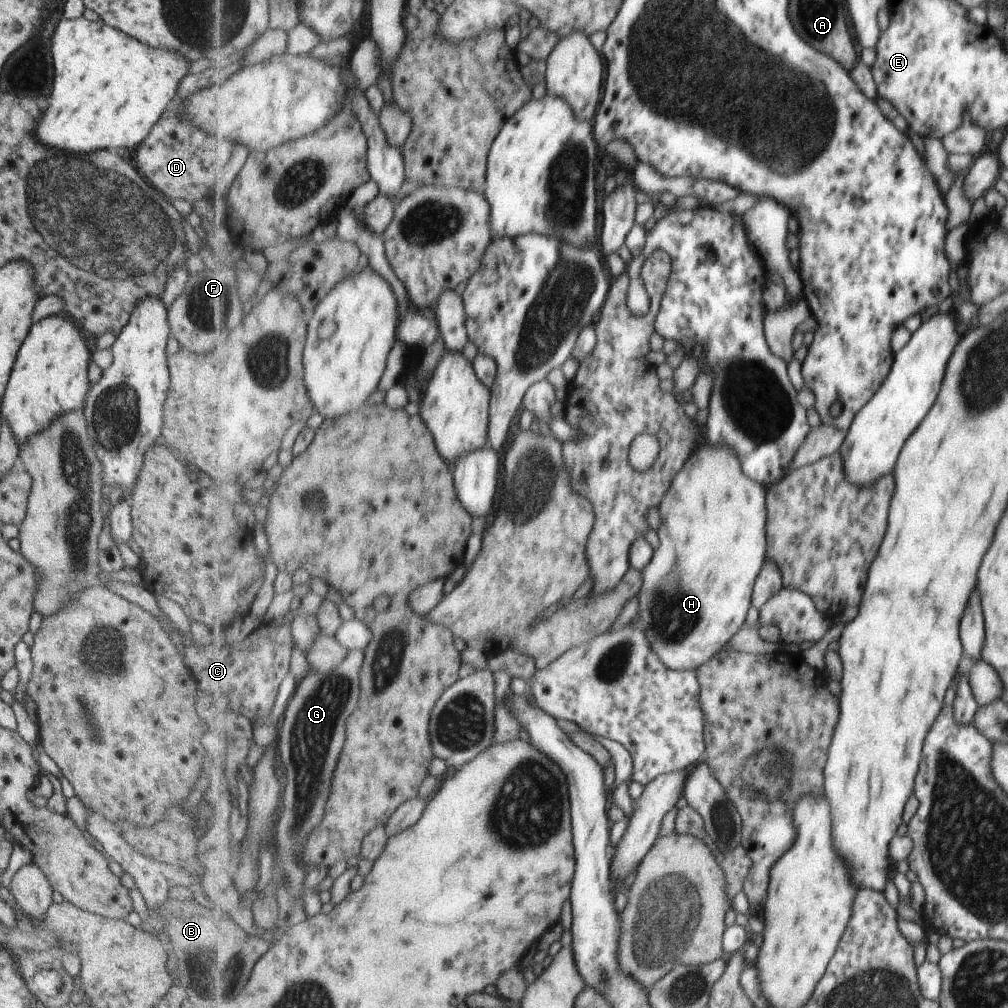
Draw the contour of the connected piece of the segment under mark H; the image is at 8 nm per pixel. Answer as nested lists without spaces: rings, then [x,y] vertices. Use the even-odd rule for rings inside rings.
[[[703,440],[690,460],[681,470],[681,474],[675,476],[671,482],[663,502],[659,508],[661,524],[658,529],[660,546],[653,556],[649,566],[643,572],[643,584],[638,593],[639,602],[639,626],[645,630],[649,641],[652,643],[653,651],[656,652],[660,660],[671,670],[685,672],[685,670],[698,670],[701,666],[709,663],[722,649],[725,649],[727,642],[735,636],[736,632],[745,627],[745,616],[747,610],[752,606],[753,592],[755,590],[757,578],[768,559],[768,492],[767,488],[741,470],[741,460],[737,452],[731,446],[713,446]]]

